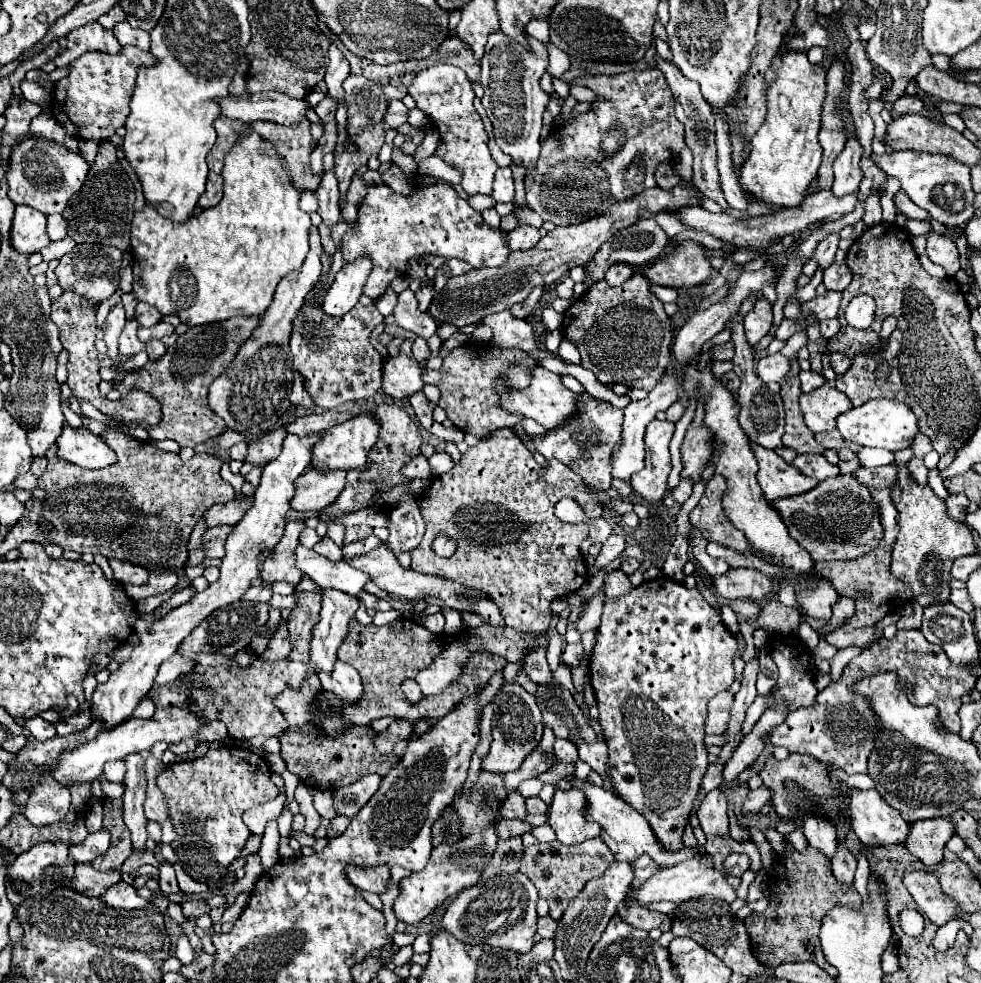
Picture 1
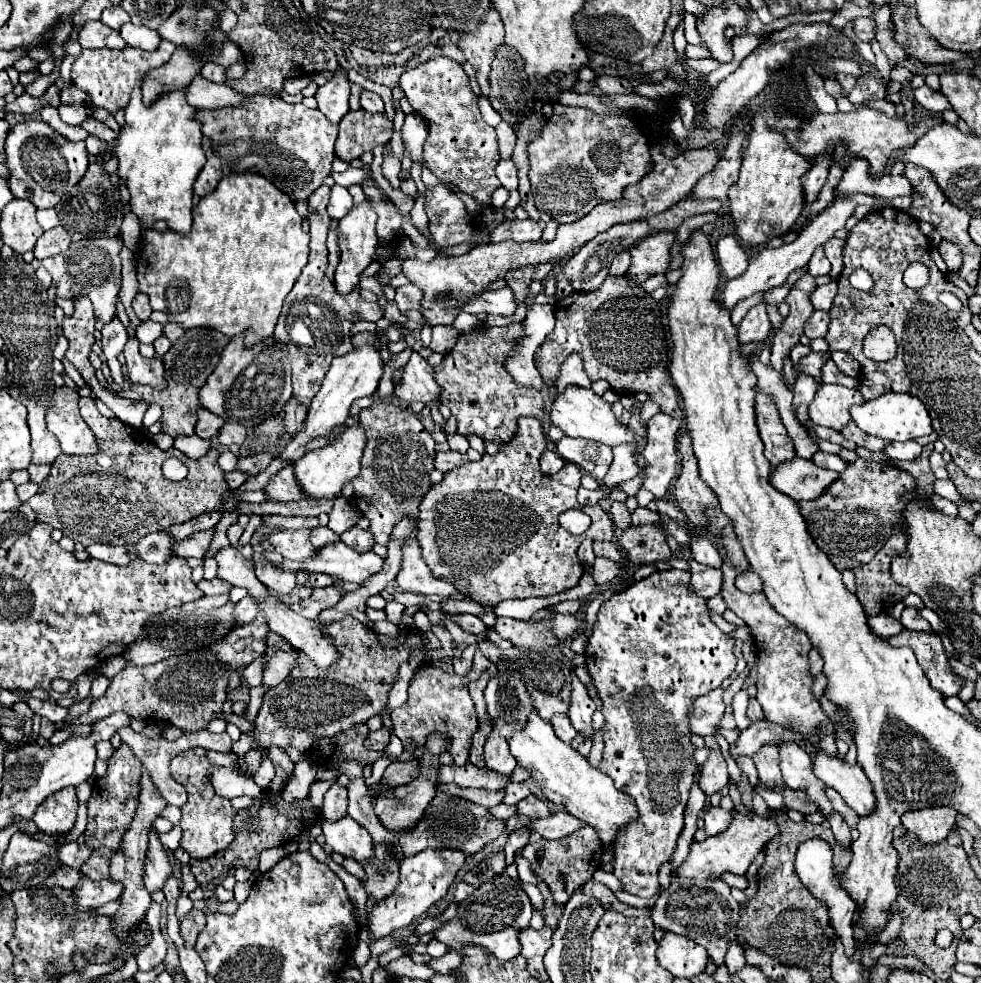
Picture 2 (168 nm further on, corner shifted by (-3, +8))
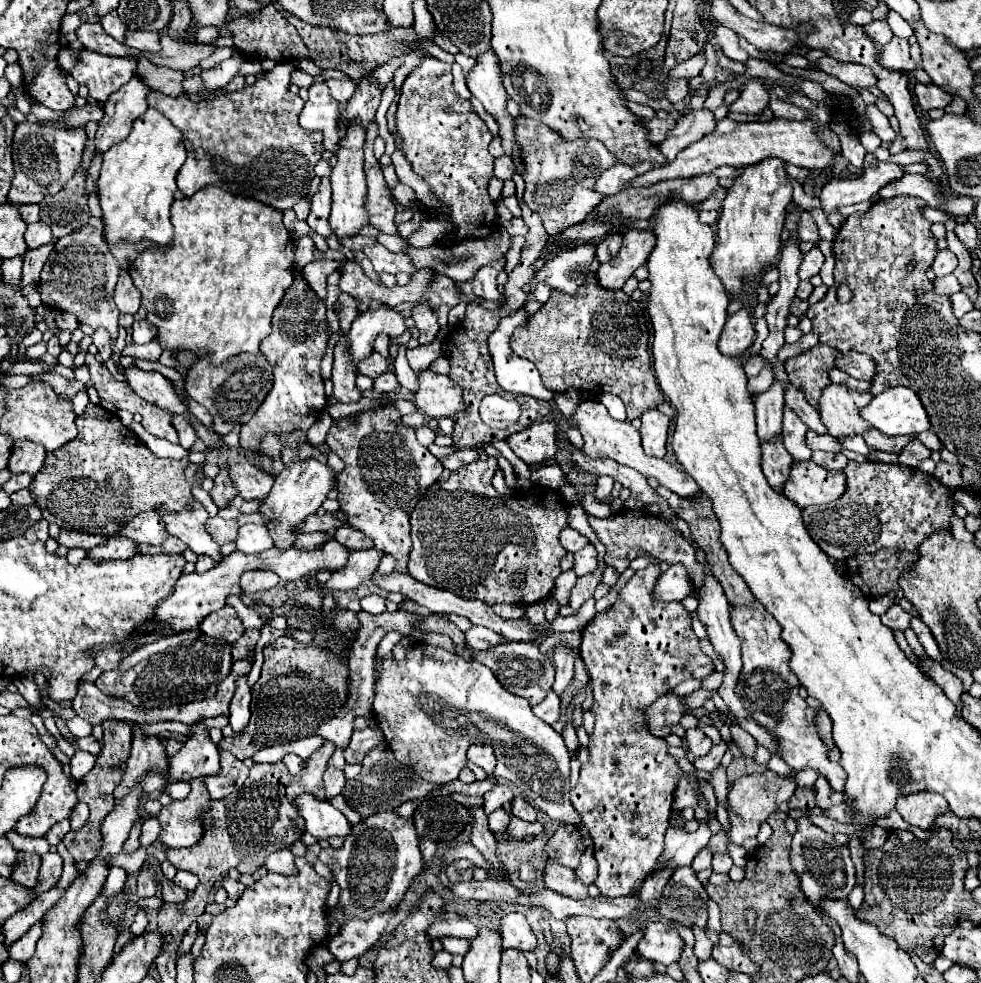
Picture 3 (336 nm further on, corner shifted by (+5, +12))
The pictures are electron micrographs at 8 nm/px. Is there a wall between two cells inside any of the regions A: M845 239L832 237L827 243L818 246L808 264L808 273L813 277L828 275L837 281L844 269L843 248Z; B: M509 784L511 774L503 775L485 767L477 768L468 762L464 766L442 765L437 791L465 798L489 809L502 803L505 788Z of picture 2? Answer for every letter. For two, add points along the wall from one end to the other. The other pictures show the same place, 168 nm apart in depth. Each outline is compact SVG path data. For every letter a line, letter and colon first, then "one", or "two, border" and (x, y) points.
A: two, border (823, 245), (825, 257), (830, 265), (828, 274)
B: two, border (438, 783), (454, 782), (460, 786), (492, 790), (504, 789)

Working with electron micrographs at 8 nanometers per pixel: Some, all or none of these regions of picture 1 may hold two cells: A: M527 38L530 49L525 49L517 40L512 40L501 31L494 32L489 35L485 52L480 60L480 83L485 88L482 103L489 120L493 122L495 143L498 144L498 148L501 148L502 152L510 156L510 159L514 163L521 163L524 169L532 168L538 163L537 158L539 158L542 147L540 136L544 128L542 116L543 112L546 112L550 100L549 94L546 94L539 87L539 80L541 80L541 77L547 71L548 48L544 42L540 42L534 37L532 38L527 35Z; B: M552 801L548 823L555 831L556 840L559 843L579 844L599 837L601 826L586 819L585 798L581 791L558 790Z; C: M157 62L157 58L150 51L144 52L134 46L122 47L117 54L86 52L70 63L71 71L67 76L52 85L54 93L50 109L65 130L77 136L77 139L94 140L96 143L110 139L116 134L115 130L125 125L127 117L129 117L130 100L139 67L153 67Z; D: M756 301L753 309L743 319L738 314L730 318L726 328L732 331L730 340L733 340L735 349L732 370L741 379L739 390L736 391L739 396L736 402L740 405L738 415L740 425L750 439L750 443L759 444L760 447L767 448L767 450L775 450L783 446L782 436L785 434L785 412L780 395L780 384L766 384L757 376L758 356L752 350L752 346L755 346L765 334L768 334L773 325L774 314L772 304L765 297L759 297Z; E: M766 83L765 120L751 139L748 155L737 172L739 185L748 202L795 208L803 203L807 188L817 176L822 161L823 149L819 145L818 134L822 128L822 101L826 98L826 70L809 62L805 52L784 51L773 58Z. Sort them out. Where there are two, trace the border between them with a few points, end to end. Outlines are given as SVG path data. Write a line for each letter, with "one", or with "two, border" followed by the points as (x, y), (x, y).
A: one
B: one
C: one
D: two, border (742, 319), (744, 336), (751, 347)
E: one

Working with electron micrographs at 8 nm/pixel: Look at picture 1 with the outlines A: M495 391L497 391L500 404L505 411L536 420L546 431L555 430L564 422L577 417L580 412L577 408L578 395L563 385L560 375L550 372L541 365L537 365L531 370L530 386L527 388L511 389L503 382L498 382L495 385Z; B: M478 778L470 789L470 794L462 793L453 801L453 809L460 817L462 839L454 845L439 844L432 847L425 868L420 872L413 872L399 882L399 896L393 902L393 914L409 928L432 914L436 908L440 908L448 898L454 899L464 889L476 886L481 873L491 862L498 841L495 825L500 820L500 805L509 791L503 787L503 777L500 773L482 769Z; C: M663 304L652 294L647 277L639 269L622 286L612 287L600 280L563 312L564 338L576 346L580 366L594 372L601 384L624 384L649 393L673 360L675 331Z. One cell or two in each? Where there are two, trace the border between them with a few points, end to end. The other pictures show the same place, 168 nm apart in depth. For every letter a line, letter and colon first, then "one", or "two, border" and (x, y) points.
A: one
B: one
C: one

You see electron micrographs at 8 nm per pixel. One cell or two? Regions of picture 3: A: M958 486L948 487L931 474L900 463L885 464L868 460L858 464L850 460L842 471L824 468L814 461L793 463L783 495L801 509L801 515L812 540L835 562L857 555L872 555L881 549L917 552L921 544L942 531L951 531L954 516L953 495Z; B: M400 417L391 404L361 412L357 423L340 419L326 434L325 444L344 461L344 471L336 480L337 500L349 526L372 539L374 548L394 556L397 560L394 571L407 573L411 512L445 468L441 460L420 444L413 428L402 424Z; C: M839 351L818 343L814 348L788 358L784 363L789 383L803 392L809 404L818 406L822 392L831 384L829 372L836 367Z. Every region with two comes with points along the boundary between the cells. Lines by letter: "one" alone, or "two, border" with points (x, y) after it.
A: two, border (842, 471), (846, 478), (846, 490), (840, 497), (828, 505), (812, 505), (801, 509)
B: one
C: one

